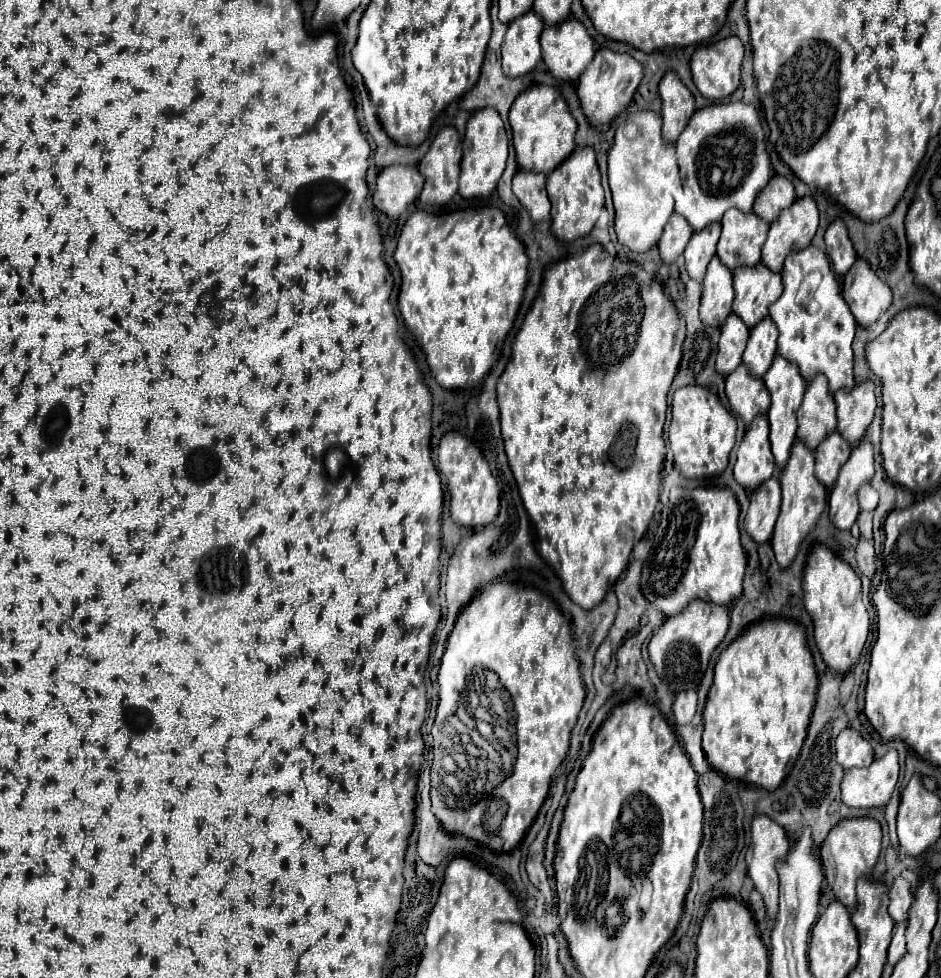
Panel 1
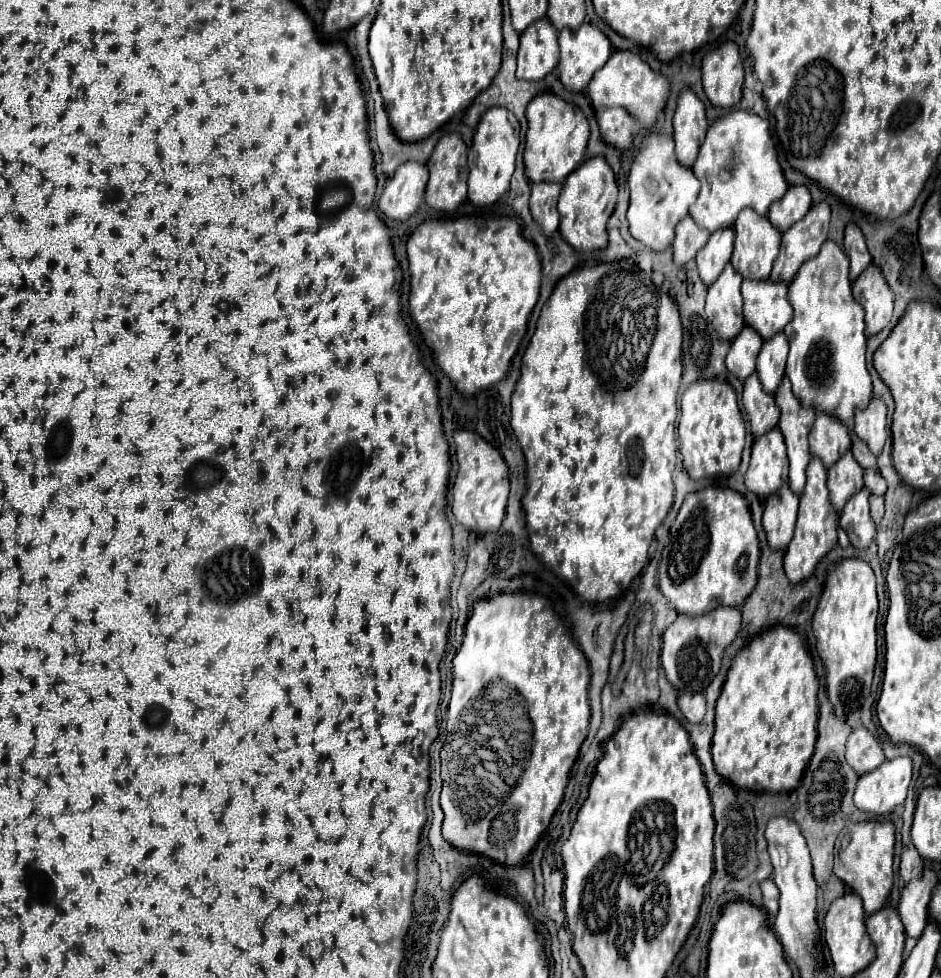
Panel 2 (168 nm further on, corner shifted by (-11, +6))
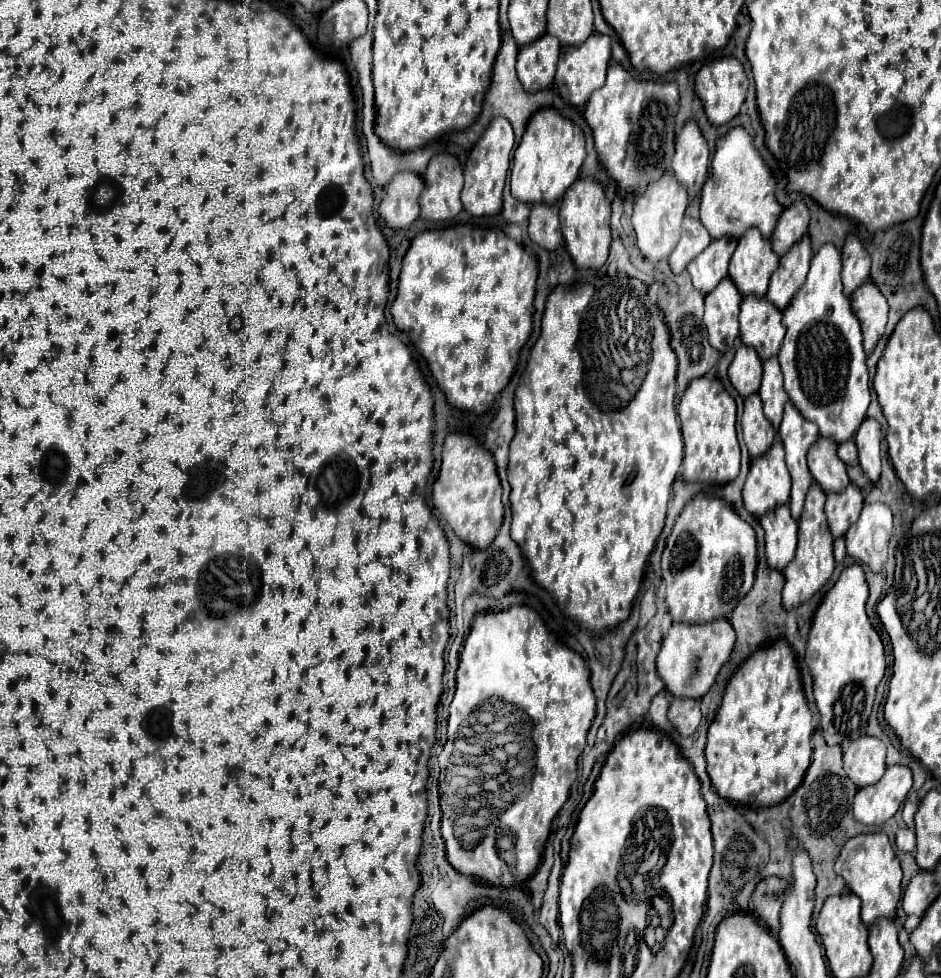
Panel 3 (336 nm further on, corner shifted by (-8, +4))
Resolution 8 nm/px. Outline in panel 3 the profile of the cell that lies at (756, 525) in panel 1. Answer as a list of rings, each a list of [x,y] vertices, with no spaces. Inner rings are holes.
[[[779,506],[759,518],[765,530],[765,556],[773,570],[781,570],[793,560],[797,548],[797,522],[787,506]]]

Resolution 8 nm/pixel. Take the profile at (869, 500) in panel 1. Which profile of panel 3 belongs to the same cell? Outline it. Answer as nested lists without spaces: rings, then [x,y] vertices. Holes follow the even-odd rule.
[[[823,244],[817,254],[811,258],[811,270],[807,274],[807,280],[799,294],[793,298],[793,302],[787,306],[783,312],[783,324],[787,328],[781,352],[779,352],[779,364],[781,372],[785,376],[785,390],[799,408],[807,420],[815,422],[821,430],[821,436],[831,438],[835,442],[845,442],[849,440],[859,424],[865,418],[867,406],[869,406],[869,372],[865,366],[865,352],[863,352],[863,338],[861,338],[861,328],[859,320],[855,318],[851,310],[851,302],[847,296],[843,296],[843,284],[841,279],[842,258],[841,252],[833,244]]]

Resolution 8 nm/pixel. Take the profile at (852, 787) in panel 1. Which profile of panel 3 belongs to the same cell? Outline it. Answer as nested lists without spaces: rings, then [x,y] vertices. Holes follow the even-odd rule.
[[[889,766],[877,784],[857,790],[853,804],[855,820],[871,826],[885,824],[901,808],[909,790],[911,770],[907,766]]]

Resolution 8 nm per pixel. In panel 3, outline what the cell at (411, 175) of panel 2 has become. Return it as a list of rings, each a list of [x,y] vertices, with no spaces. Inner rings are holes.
[[[399,172],[387,184],[385,196],[379,204],[379,216],[393,230],[401,230],[411,226],[411,222],[419,216],[419,192],[423,190],[421,176],[415,172]]]

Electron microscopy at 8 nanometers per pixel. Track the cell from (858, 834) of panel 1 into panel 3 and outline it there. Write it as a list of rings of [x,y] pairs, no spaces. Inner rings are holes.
[[[883,832],[861,834],[847,840],[835,862],[835,872],[847,882],[847,888],[861,898],[861,920],[867,926],[871,926],[877,918],[895,918],[897,904],[901,900],[903,872],[891,842]]]

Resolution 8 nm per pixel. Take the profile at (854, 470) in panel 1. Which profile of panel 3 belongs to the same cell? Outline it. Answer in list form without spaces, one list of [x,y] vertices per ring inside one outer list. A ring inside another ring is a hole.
[[[881,502],[865,504],[857,524],[853,524],[845,534],[847,554],[865,562],[873,572],[881,572],[887,564],[887,544],[891,532],[891,508]]]

